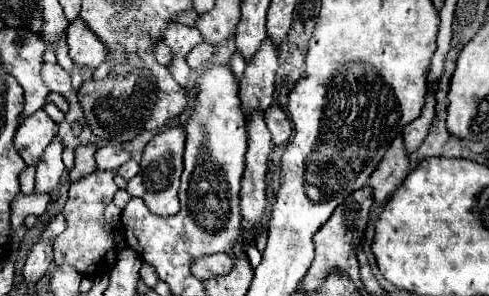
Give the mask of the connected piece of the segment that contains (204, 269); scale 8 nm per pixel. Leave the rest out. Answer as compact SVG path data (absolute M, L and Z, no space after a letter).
M212 254L212 256L202 256L194 260L190 266L190 272L198 280L210 280L212 276L222 276L224 272L228 272L230 266L232 266L232 258L228 254Z

